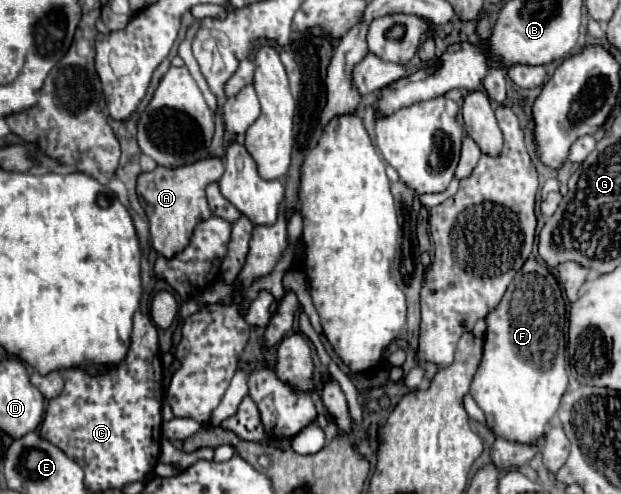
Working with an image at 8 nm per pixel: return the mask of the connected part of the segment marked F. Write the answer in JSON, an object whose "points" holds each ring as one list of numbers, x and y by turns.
{"points":[[529,258,517,272,515,280,509,284,499,306,487,314,487,334,483,360,475,372,471,396,479,408,489,418,489,428,497,438,507,438,515,442,535,442,547,430,553,420,561,396,567,390,567,360,565,360,565,300,559,282,537,258]]}

